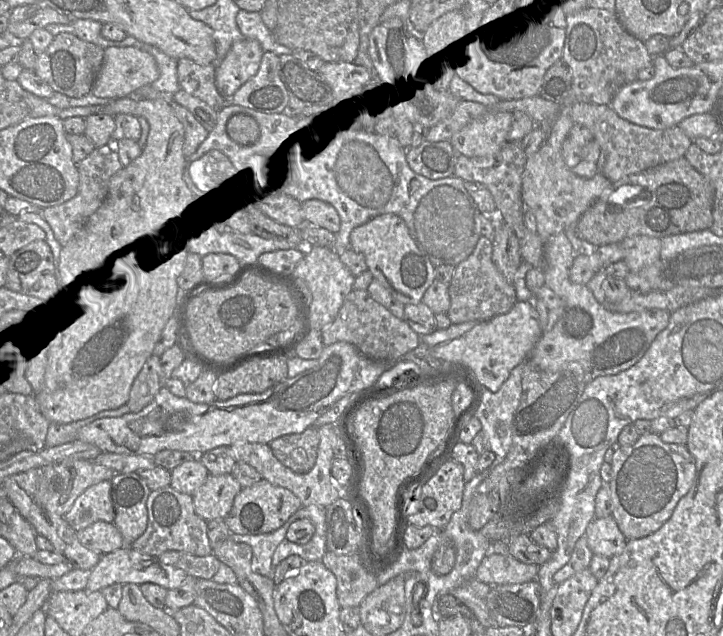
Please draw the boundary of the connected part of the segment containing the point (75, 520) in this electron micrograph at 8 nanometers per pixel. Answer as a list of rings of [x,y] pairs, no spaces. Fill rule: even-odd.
[[[104,480],[88,487],[63,516],[77,532],[97,521],[113,523],[115,511],[111,498],[111,480]]]

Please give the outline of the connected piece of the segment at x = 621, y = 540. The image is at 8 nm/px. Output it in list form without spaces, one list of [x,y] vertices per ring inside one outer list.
[[[612,516],[594,518],[587,526],[585,536],[593,554],[611,558],[623,552],[627,540]]]

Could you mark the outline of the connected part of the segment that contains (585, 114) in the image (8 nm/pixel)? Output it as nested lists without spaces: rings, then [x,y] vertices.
[[[577,102],[571,105],[570,116],[574,124],[584,125],[593,133],[594,140],[606,157],[602,173],[612,183],[678,159],[693,143],[678,125],[658,130],[639,126],[619,117],[610,104]]]

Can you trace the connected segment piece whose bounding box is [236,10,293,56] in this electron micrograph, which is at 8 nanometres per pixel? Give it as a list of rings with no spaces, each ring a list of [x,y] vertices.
[[[240,10],[236,16],[236,23],[246,38],[257,40],[260,43],[264,52],[274,52],[278,56],[292,55],[293,50],[276,41],[272,31],[264,24],[259,12]]]

